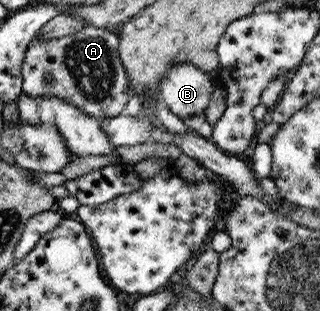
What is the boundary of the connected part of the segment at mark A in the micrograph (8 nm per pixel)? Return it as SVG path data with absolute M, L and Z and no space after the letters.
M90 26L53 40L32 39L22 58L21 92L30 97L56 95L94 118L120 115L131 94L128 75L118 57L118 43L112 32Z

